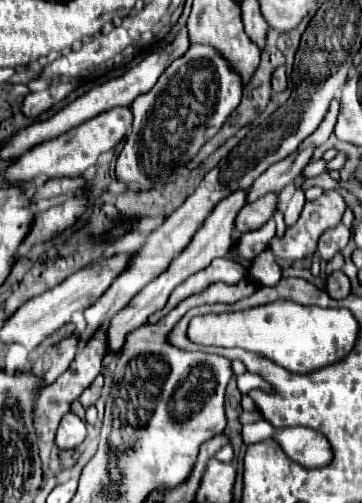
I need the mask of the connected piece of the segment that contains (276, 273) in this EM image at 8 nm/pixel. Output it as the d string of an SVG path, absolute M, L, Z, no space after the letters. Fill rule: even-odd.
M264 250L262 254L258 254L248 270L248 276L256 282L260 282L262 286L274 286L278 284L280 276L282 276L282 270L280 266L276 264L274 256L270 254L270 250Z

